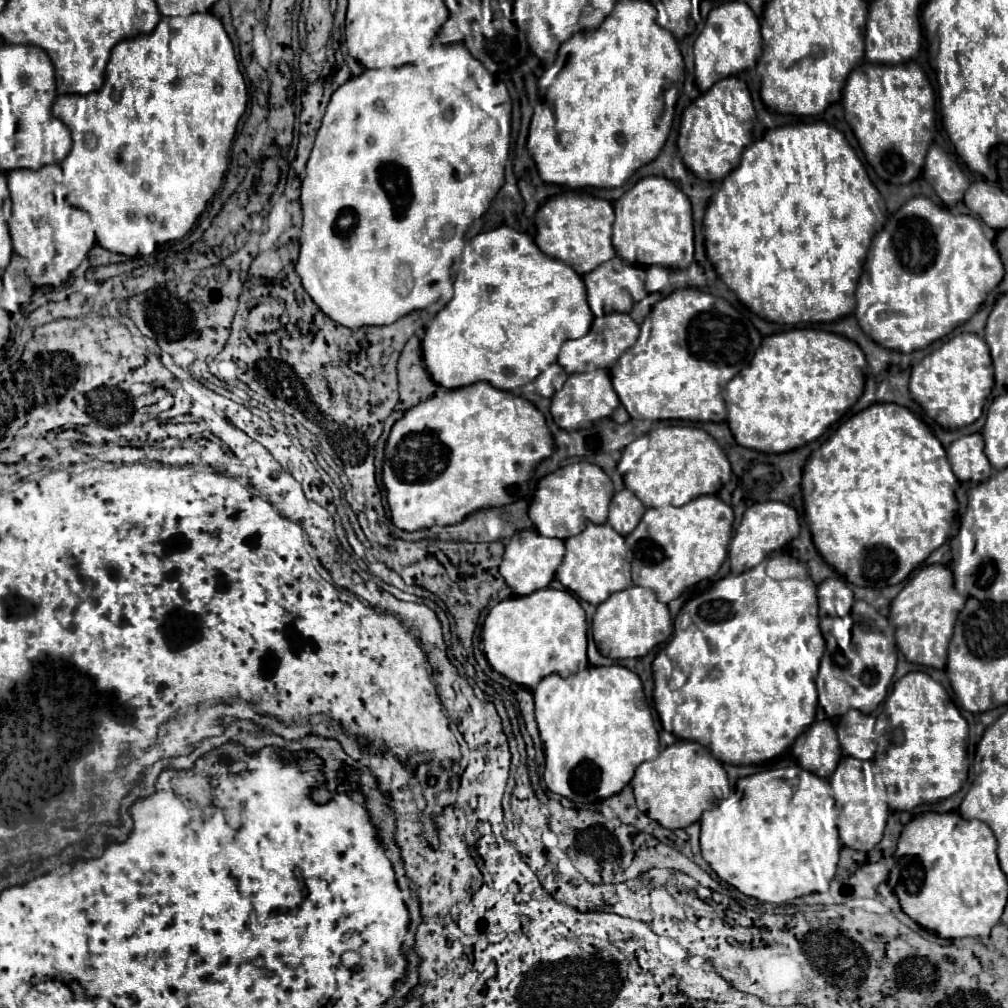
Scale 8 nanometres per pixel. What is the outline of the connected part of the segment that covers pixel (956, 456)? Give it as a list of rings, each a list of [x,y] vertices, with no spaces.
[[[980,433],[960,437],[948,447],[948,461],[960,481],[980,483],[992,473],[988,457],[984,455],[984,441]]]

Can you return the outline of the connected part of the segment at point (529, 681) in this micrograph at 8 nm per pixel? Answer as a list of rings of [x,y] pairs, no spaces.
[[[538,589],[526,597],[508,597],[500,601],[496,607],[490,609],[482,627],[482,643],[484,655],[494,671],[508,677],[510,681],[534,689],[544,677],[558,673],[562,677],[572,675],[588,667],[587,658],[587,631],[586,613],[576,601],[576,597],[568,591],[556,589]]]

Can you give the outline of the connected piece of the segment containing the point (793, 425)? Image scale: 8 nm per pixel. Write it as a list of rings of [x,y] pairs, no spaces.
[[[790,329],[764,337],[748,369],[742,369],[722,393],[728,407],[728,425],[736,443],[762,453],[786,453],[818,439],[862,395],[864,365],[866,359],[862,349],[854,341],[836,333],[818,329]]]

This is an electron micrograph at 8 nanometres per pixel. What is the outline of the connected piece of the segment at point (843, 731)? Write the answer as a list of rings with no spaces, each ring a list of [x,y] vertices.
[[[848,711],[844,717],[840,717],[836,729],[838,729],[838,741],[842,747],[842,755],[856,757],[856,759],[872,759],[876,751],[874,741],[874,727],[876,718],[872,715],[864,715],[860,711]]]

